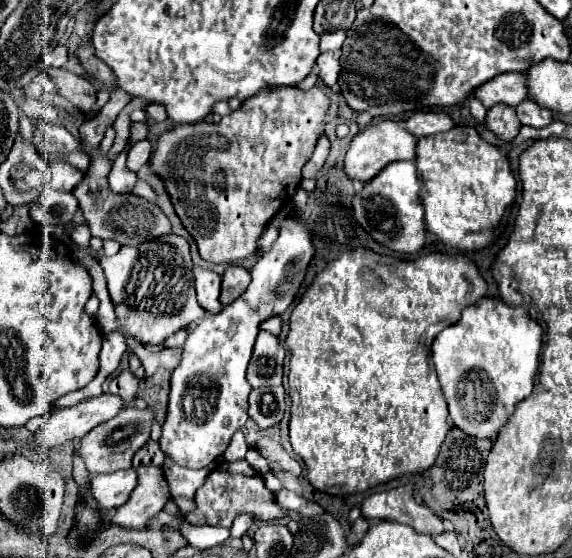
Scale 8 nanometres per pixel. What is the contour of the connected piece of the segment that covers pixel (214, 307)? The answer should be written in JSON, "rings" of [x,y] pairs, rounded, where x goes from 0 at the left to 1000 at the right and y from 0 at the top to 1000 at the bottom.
{"rings":[[[339,480],[339,509],[343,509],[343,538],[346,545],[367,559],[367,563],[381,563],[388,556],[385,545],[385,495],[371,484],[357,484],[357,480]]]}

